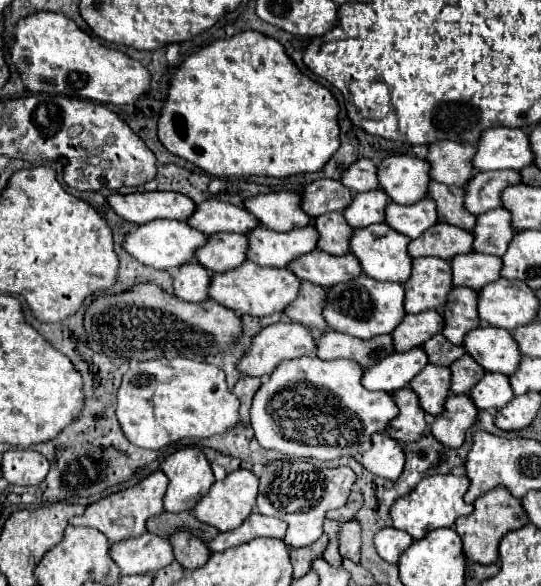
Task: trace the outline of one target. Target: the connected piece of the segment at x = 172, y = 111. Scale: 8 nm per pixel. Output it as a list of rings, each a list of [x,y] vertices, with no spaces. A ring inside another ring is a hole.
[[[246,30],[242,34],[236,34],[232,38],[224,38],[224,40],[216,40],[210,46],[194,52],[192,56],[188,56],[180,68],[176,70],[174,78],[170,80],[170,90],[168,90],[168,100],[162,106],[162,114],[158,120],[158,138],[162,142],[162,146],[196,164],[198,168],[202,168],[204,172],[218,176],[218,178],[248,178],[248,176],[272,176],[272,178],[286,178],[286,176],[296,176],[296,174],[310,174],[310,172],[320,172],[326,162],[332,158],[332,154],[336,154],[336,150],[340,148],[340,124],[338,124],[338,114],[340,114],[340,106],[336,102],[336,98],[332,96],[332,92],[328,88],[324,88],[322,84],[314,82],[310,76],[302,74],[300,68],[292,62],[292,58],[286,54],[284,46],[280,42],[276,42],[274,38],[258,32],[258,30]]]

